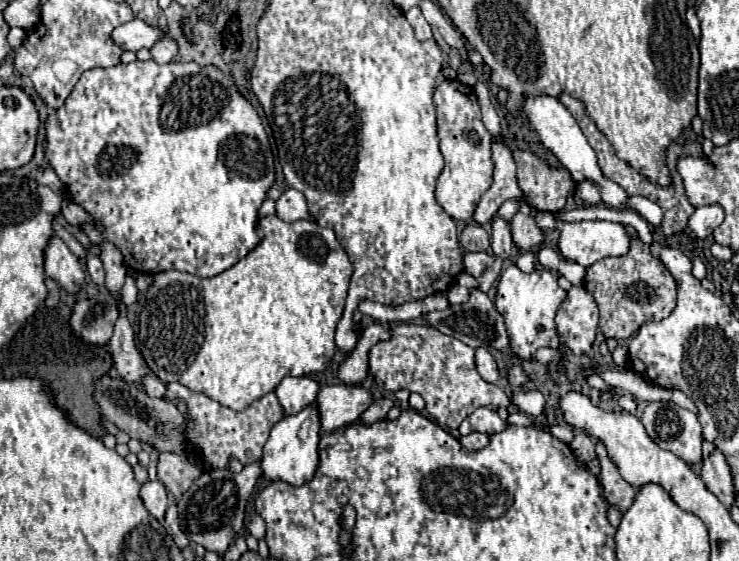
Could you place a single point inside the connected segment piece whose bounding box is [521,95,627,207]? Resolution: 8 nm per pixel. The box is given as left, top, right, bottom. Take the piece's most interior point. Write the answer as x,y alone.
558,131

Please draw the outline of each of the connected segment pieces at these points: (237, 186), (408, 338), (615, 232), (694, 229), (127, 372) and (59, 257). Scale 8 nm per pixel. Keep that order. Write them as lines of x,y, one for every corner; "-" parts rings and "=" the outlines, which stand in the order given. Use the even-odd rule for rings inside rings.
133,61
121,63
109,69
89,69
81,75
75,89
71,91
65,105
57,111
55,117
47,121
47,151
45,151
51,167
67,187
71,199
79,203
89,215
93,215
99,223
105,225
105,239
109,239
121,253
127,267
141,273
161,273
169,269
187,271
197,277
215,277
217,273
229,269
239,259
243,259
249,251
253,251
261,241
263,233
259,233
259,207
267,199
267,191
275,181
275,161
269,145
267,131
263,127
261,117
253,109
253,105
239,93
235,81
225,75
221,69
213,65
199,63
179,63
171,61
167,65
159,65
157,61
=
415,323
391,327
391,333
393,337
389,341
381,341
369,351
369,365
375,381
389,391
407,389
421,395
427,403
427,415
445,431
455,433
463,419
467,419
477,407
489,407
493,411
509,407
510,400
505,391
497,385
485,383
477,373
473,359
475,351
469,345
443,335
433,327
=
540,213
535,216
537,226
543,230
559,229
559,253
563,253
565,259
575,261
583,267
593,265
599,259
607,257
621,257
627,255
629,251
629,241
631,235
621,223
611,223
611,221
579,221
579,222
562,222
557,221
551,213
=
709,205
709,207
699,207
695,209
695,213
689,217
685,235
693,241
705,241
713,229
723,221
723,211
717,205
=
121,303
121,319
117,319
115,323
115,331
113,337
109,341
111,353
113,353
113,361
115,361
115,369
119,371
119,375
133,385
139,385
141,379
145,377
145,365
143,365
143,357
135,347
135,335
133,329
125,317
125,305
=
53,237
45,249
45,273
69,293
77,293
85,281
85,269
81,261
59,237

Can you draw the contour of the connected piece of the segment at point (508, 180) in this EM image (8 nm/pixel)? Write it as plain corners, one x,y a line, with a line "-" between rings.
503,137
493,139
493,147
491,147
491,157
493,157
493,185
485,191
485,195
481,197
475,213
473,213
473,221
477,225
487,225
493,215
497,213
497,209
503,205
503,201
511,199
511,197
519,197
521,199
521,211
527,215
535,215
537,211
531,209
521,195
521,189
517,185
515,179
515,161
511,157
511,149
505,145

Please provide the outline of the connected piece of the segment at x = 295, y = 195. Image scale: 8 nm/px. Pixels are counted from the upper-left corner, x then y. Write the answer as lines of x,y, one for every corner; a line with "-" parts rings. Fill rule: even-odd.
287,189
277,199
277,217
285,219
285,221
299,221
299,219
311,221
313,219
305,195
301,195
301,191
297,191
297,189

